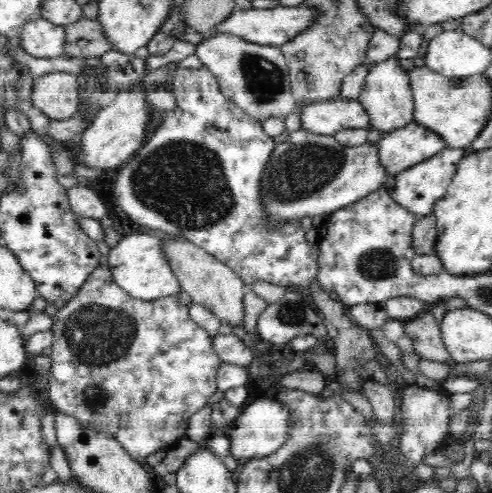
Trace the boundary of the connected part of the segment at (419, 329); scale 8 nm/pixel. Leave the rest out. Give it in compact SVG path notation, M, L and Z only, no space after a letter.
M428 309L415 319L405 320L406 334L412 339L415 353L419 355L419 358L440 363L449 362L450 353L447 351L444 341L442 340L439 322L433 317L434 314Z

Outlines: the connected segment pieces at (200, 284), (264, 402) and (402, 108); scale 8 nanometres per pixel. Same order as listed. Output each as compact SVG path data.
M172 238L164 240L167 246L167 260L174 269L176 278L179 280L181 290L187 292L194 304L200 304L210 309L222 323L242 324L244 318L244 286L242 277L232 270L227 264L220 262L213 254L196 247L196 244L184 238Z
M261 398L246 405L242 410L236 428L232 432L232 454L236 458L265 458L277 452L288 438L288 407L276 399Z
M388 58L386 62L378 62L378 64L374 63L374 66L370 66L370 74L367 76L364 90L357 100L363 104L370 116L369 130L380 130L385 134L414 121L415 102L411 84L408 74L398 66L396 58Z

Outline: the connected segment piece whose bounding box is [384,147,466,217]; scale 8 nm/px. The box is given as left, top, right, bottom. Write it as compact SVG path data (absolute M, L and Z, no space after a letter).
M448 148L434 156L420 161L411 168L404 169L400 175L386 180L384 186L389 196L402 208L406 208L418 217L433 213L435 205L446 196L448 188L456 175L460 159L466 154L466 148Z

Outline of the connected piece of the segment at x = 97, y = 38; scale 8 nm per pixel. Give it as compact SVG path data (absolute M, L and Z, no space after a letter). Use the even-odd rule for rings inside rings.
M82 17L63 27L66 33L64 56L70 58L96 57L113 49L112 43L105 37L102 25L97 19Z

